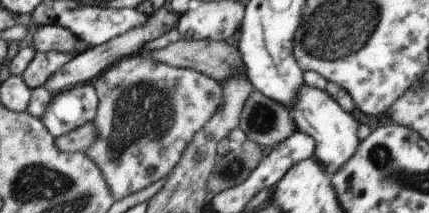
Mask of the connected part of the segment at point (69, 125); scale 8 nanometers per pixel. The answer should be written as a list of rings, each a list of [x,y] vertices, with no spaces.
[[[92,82],[55,93],[41,120],[54,138],[93,121],[98,112],[98,93]]]

